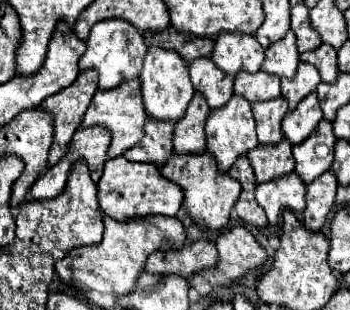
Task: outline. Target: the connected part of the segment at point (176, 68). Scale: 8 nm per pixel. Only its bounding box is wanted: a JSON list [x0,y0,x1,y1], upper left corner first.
[139,46,195,122]

